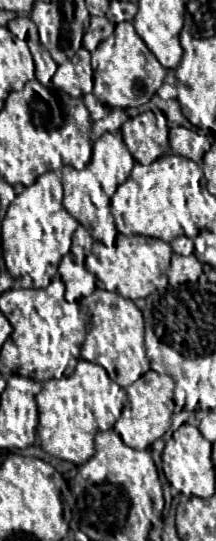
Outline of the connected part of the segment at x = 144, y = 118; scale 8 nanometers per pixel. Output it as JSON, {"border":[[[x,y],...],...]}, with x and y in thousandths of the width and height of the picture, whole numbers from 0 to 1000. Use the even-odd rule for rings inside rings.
{"border":[[[694,203],[565,229],[574,266],[648,303],[704,303],[741,288],[782,283],[778,246],[764,213],[727,209],[722,214]]]}

